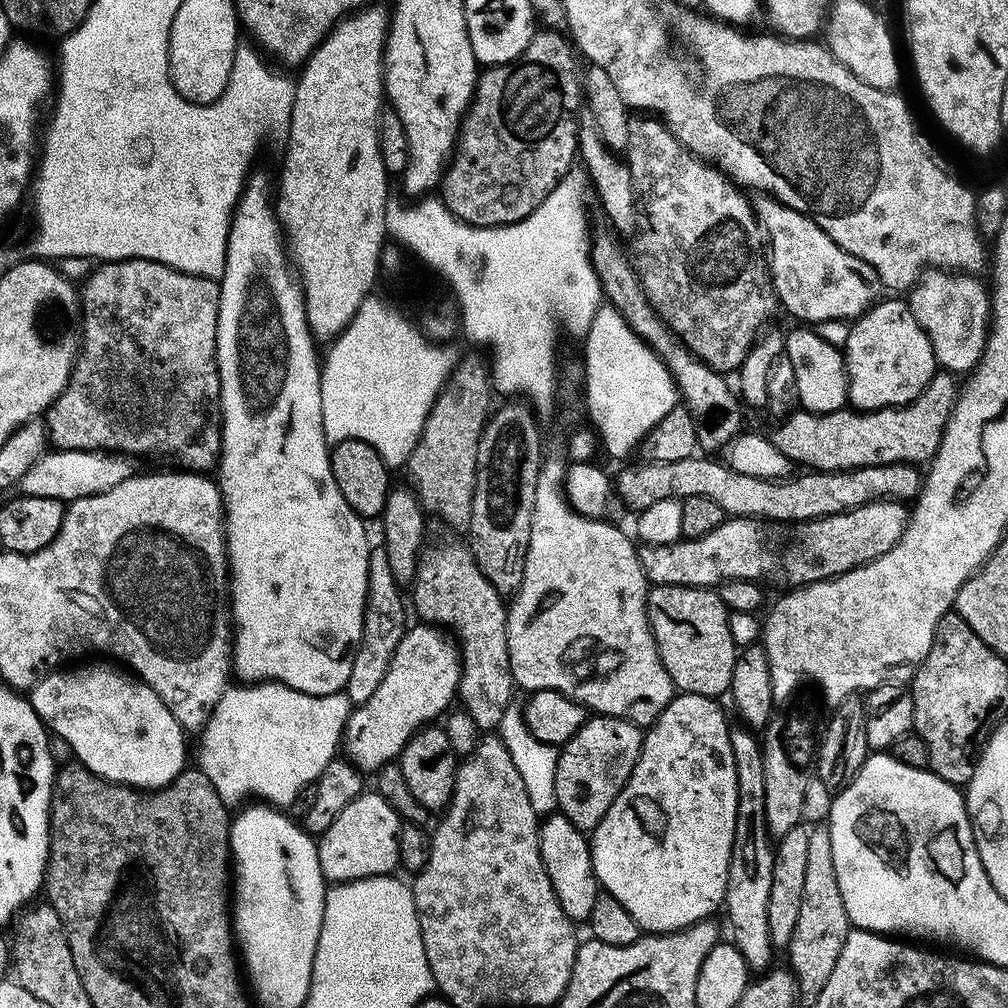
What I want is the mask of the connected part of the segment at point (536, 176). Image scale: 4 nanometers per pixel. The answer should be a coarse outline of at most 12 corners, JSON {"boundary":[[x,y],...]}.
{"boundary":[[560,30],[485,67],[438,185],[522,222],[573,171],[582,64]]}

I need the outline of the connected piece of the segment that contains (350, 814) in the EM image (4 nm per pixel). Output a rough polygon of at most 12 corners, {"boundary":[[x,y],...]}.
{"boundary":[[365,791],[318,838],[325,881],[395,873],[402,821]]}

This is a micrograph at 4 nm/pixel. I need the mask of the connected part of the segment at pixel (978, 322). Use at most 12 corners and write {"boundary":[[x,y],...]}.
{"boundary":[[928,270],[906,299],[937,365],[971,373],[990,327],[972,274]]}

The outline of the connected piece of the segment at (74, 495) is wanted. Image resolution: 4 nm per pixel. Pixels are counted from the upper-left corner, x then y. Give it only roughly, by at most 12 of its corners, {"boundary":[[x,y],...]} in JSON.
{"boundary":[[50,450],[23,496],[69,504],[135,475],[123,453]]}

